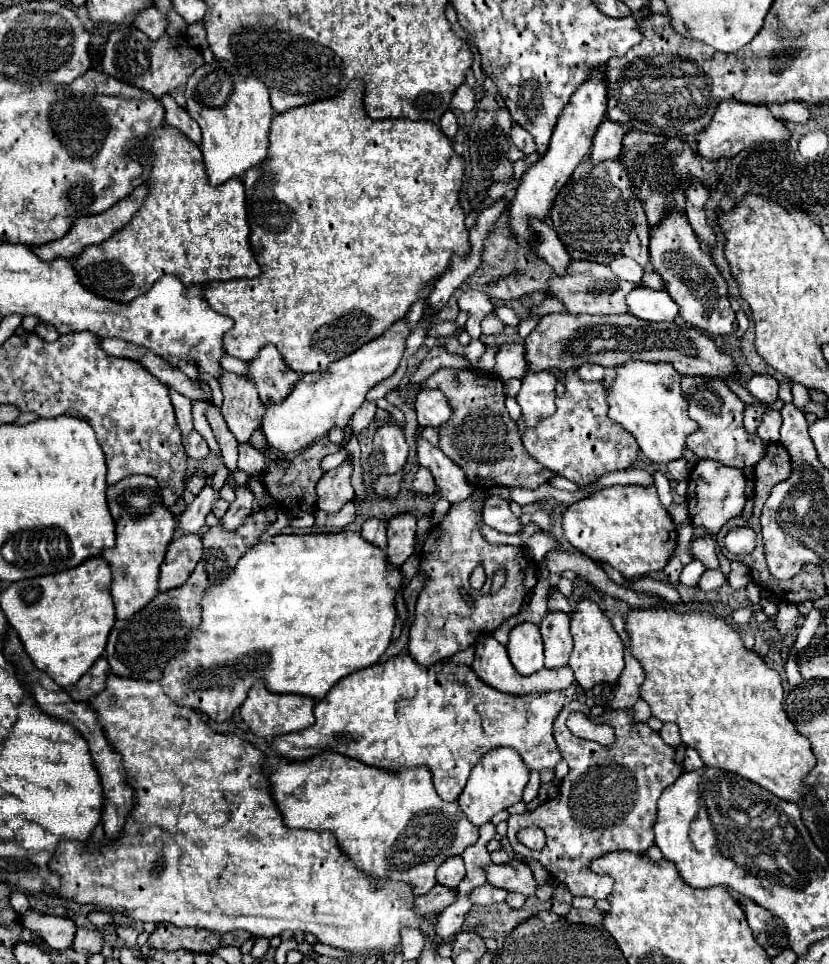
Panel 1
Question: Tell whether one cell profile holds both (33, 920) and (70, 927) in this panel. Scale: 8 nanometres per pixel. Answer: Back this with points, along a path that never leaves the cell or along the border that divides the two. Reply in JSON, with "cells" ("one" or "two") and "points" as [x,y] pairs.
{"cells":"one","points":[[51,926]]}

